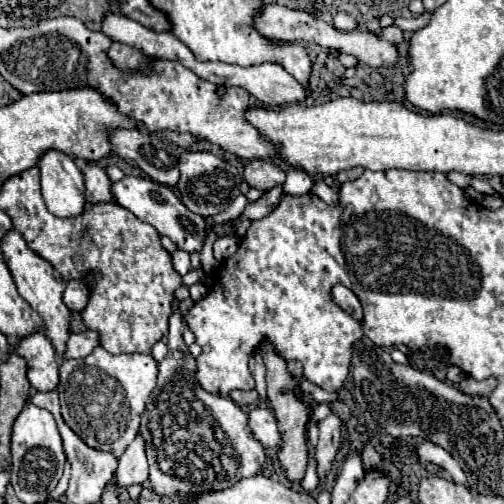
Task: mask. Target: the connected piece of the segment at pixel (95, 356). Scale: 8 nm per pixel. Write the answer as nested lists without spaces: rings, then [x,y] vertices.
[[[97,346],[87,358],[63,360],[59,370],[59,398],[65,424],[91,448],[121,456],[133,442],[145,402],[157,382],[157,362],[149,354],[111,354]]]

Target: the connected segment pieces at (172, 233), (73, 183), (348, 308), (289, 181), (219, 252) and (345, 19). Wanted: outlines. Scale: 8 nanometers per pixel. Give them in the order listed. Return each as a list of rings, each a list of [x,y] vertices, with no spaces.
[[[125,176],[123,180],[113,184],[113,196],[115,200],[133,212],[139,220],[151,224],[161,236],[169,236],[179,250],[185,250],[189,254],[199,252],[205,240],[205,220],[201,216],[195,216],[195,212],[187,210],[187,206],[173,194],[169,186],[163,186],[159,182],[153,182],[151,178],[135,178]]]
[[[49,150],[39,160],[41,190],[47,210],[59,218],[81,216],[85,208],[85,180],[75,160],[63,152]]]
[[[343,284],[333,286],[333,300],[335,300],[345,312],[349,312],[353,318],[357,318],[357,320],[363,318],[361,302],[359,302],[359,298],[357,298],[347,286],[343,286]]]
[[[290,167],[283,184],[283,191],[287,194],[301,196],[311,191],[313,179],[303,170]]]
[[[219,236],[219,238],[215,240],[215,244],[213,244],[215,260],[217,260],[217,262],[227,260],[229,256],[235,254],[237,246],[239,246],[239,238],[237,238],[237,236]]]
[[[337,12],[337,14],[333,16],[333,26],[335,26],[337,30],[351,32],[351,30],[357,28],[357,22],[355,22],[355,18],[353,18],[351,14],[347,14],[347,12]]]

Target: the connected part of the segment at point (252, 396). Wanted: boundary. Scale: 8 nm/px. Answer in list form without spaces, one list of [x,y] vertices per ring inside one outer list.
[[[231,390],[229,396],[231,396],[239,406],[251,406],[251,404],[257,400],[257,392],[255,392],[255,390],[249,390],[249,392],[243,392],[243,390]]]

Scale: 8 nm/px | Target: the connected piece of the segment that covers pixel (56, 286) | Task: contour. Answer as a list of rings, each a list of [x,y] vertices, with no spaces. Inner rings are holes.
[[[11,230],[11,232],[5,234],[5,238],[1,240],[1,250],[3,250],[5,262],[7,262],[7,266],[9,266],[11,274],[13,274],[13,280],[17,284],[19,294],[41,316],[43,328],[45,328],[45,336],[53,342],[57,354],[63,356],[65,350],[67,350],[65,344],[67,344],[67,340],[71,336],[71,324],[69,324],[71,310],[61,300],[61,294],[63,294],[67,282],[59,276],[59,272],[55,272],[55,268],[47,260],[37,256],[33,250],[29,250],[27,242],[23,240],[23,236],[17,230]]]

